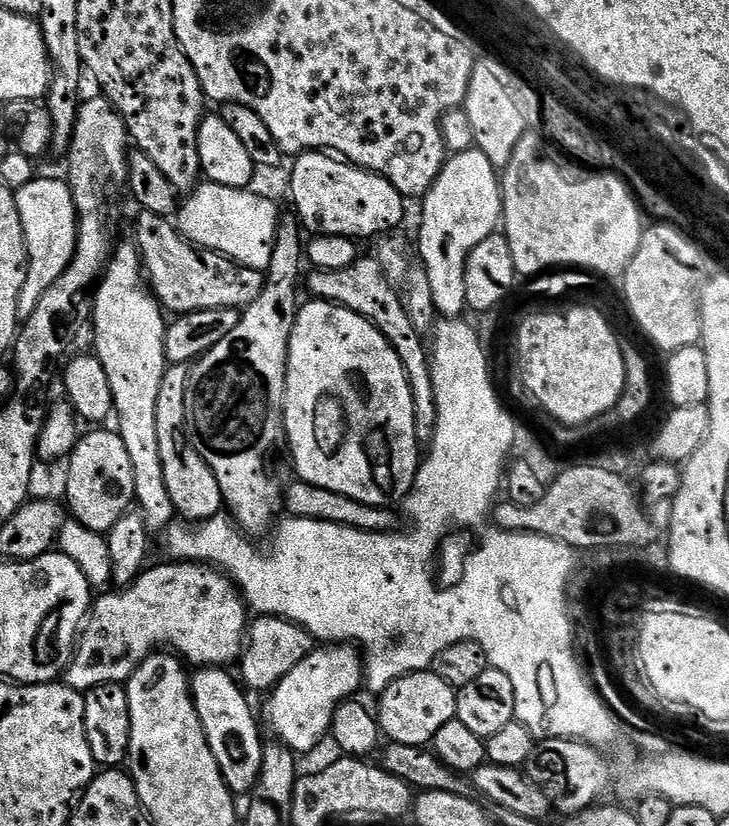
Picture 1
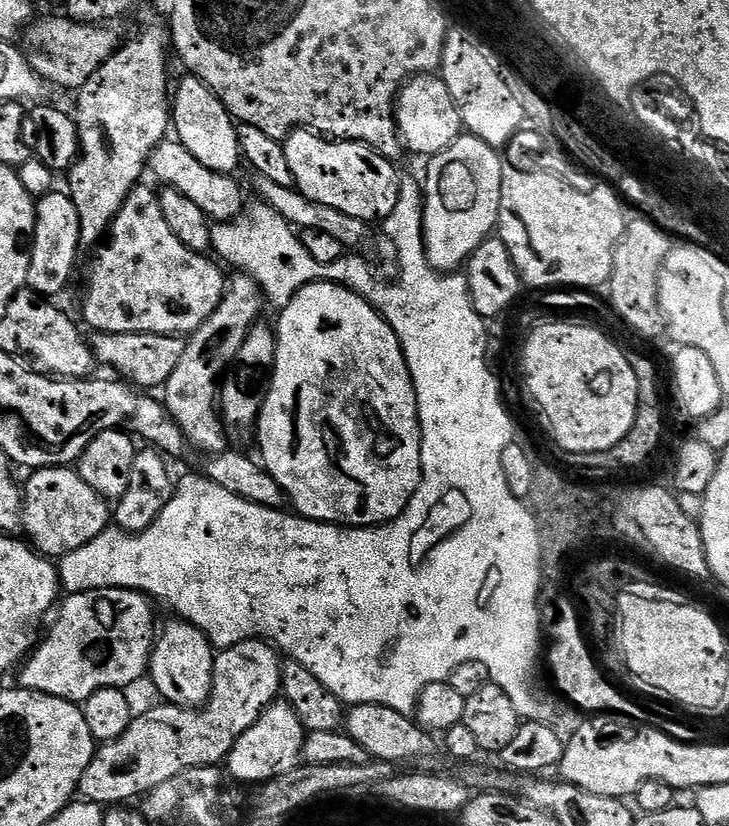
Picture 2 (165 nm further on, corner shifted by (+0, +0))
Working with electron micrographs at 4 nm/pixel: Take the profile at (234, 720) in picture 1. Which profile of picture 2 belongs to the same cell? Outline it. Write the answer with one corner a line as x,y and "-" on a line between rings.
172,618
168,625
159,629
152,645
152,657
148,663
147,675
152,684
161,692
163,699
179,708
201,707
212,692
212,671
216,657
212,643
202,630
187,620

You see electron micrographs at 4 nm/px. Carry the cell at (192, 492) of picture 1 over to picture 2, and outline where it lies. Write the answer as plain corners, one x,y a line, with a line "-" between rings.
236,274
236,277
229,279
226,284
226,291
220,305
210,314
206,322
197,332
191,333
187,337
182,359
179,360
174,374
165,382
162,389
162,403
168,409
169,414
174,418
174,422
180,428
184,437
188,440
193,449
204,452
205,457
215,456
217,452
229,451
230,444
224,438
226,425
218,411
218,393
222,383
222,377
231,369
233,360
236,359
238,350
242,350
242,342
246,342
246,334
261,319
260,300
262,304
262,293
259,284
250,276

